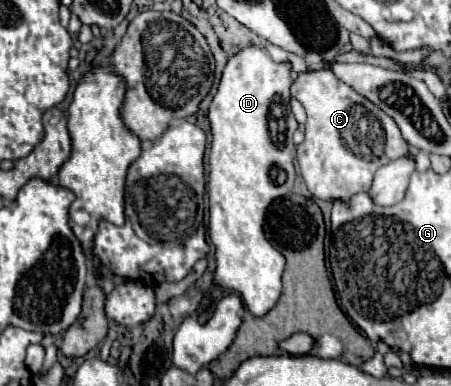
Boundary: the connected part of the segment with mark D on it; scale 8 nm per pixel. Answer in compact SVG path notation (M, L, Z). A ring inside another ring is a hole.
M247 45L233 57L229 57L219 89L209 105L211 123L211 155L209 155L209 233L215 243L217 271L215 283L241 293L249 311L257 317L265 315L277 303L281 295L281 273L285 257L265 239L263 221L269 203L287 195L295 183L293 165L293 133L297 121L291 111L291 63L277 63L257 45Z

